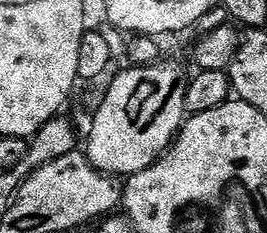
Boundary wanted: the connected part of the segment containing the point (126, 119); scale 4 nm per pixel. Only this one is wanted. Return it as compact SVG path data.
M172 62L126 67L126 70L107 87L106 94L94 113L94 122L90 125L90 138L87 141L85 138L84 141L86 158L101 173L125 179L131 173L139 173L153 165L170 148L186 116L186 81Z

